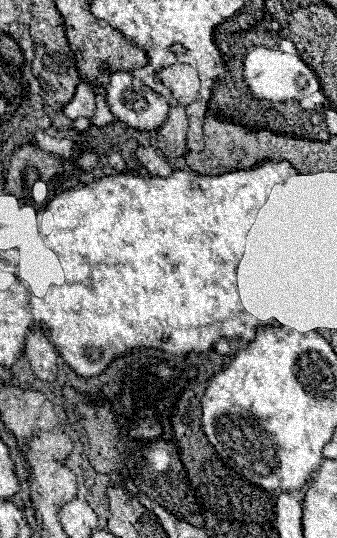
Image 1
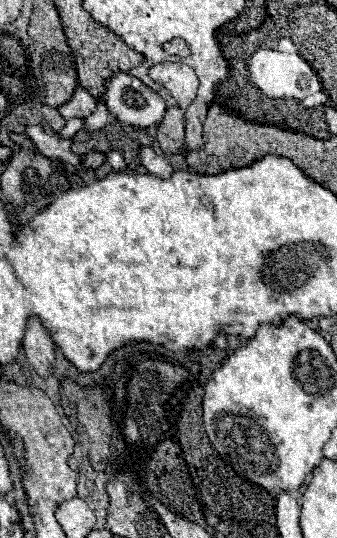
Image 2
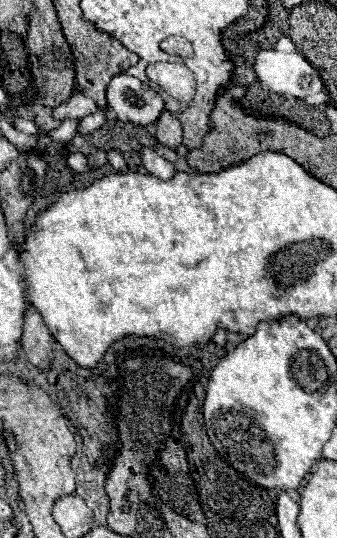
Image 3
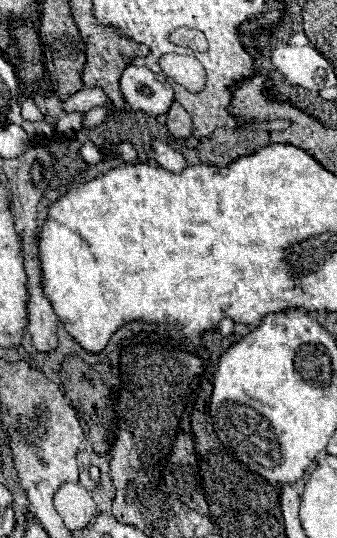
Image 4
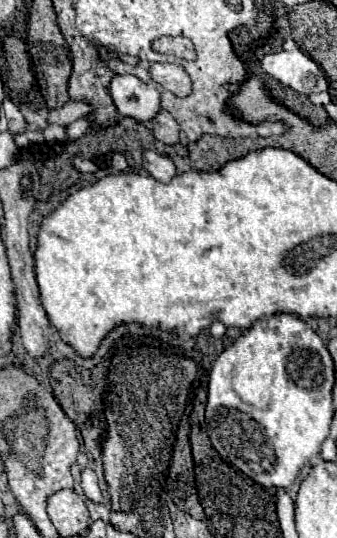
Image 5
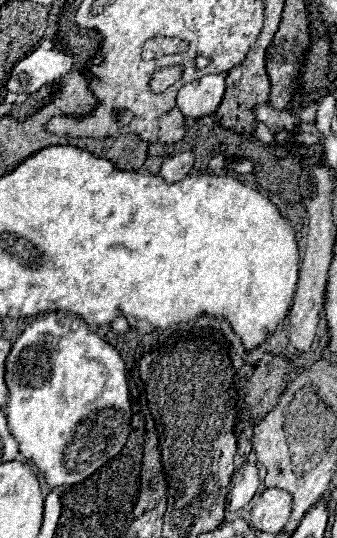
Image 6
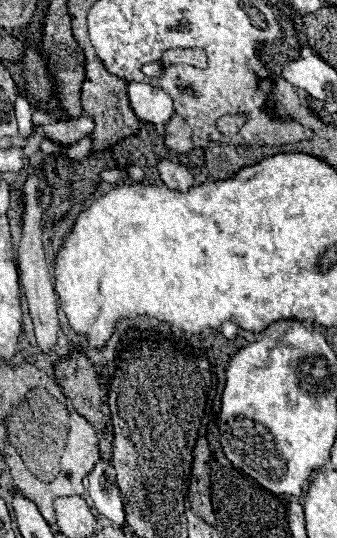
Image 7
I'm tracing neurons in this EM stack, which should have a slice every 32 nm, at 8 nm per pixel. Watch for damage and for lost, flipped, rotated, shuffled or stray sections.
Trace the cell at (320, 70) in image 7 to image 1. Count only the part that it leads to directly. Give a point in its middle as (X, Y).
(272, 76)

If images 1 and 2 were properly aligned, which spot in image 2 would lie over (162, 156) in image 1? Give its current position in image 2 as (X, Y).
(162, 156)

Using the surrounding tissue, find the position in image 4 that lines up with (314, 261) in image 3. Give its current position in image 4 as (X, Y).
(323, 256)

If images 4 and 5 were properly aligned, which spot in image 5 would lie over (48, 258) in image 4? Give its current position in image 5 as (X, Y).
(39, 268)

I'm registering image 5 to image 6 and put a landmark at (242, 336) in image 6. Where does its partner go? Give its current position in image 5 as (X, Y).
(94, 336)

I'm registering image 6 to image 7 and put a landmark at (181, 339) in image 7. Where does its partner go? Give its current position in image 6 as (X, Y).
(169, 330)

